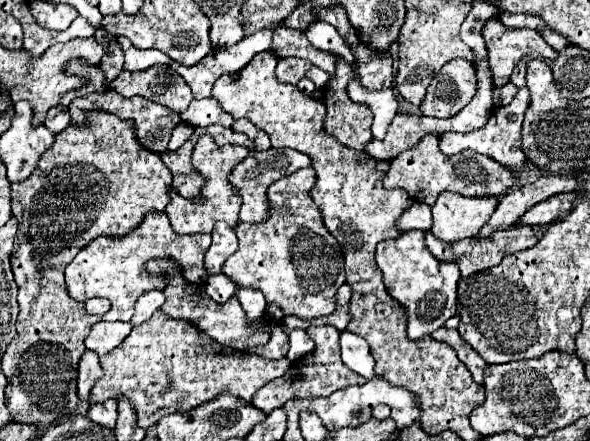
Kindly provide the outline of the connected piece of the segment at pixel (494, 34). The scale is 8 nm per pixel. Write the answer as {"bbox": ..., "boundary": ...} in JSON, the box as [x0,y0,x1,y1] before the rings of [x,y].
{"bbox":[482,18,556,86],"boundary":[[[494,18],[486,22],[482,34],[488,46],[488,62],[494,74],[494,86],[508,84],[518,60],[528,54],[536,52],[550,60],[556,58],[556,50],[552,50],[536,30],[510,30],[498,18]]]}

